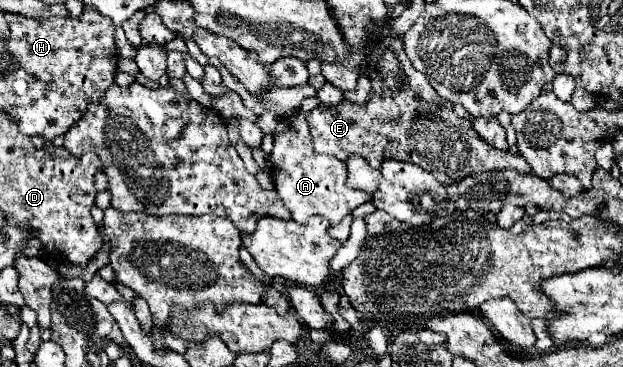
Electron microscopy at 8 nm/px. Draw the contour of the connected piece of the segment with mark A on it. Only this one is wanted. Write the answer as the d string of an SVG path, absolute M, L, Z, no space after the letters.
M296 114L290 118L282 118L272 136L274 136L274 148L270 152L270 166L272 166L274 188L284 206L292 212L292 220L305 224L311 216L318 215L324 216L334 226L356 206L370 200L370 194L346 186L344 162L340 162L334 156L322 156L314 152L310 130L304 116Z

